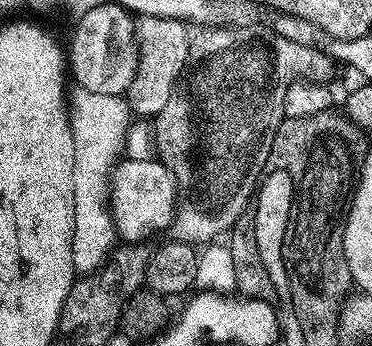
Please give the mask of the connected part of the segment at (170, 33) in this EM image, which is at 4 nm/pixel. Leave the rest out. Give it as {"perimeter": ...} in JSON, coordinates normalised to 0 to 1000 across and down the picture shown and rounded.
{"perimeter":[[[387,46],[366,66],[368,81],[368,145],[376,153],[368,217],[341,263],[341,292],[349,321],[368,335],[417,335],[449,312],[460,295],[460,266],[478,257],[492,217],[508,185],[508,101],[511,78],[481,58],[430,52],[427,46]]]}

